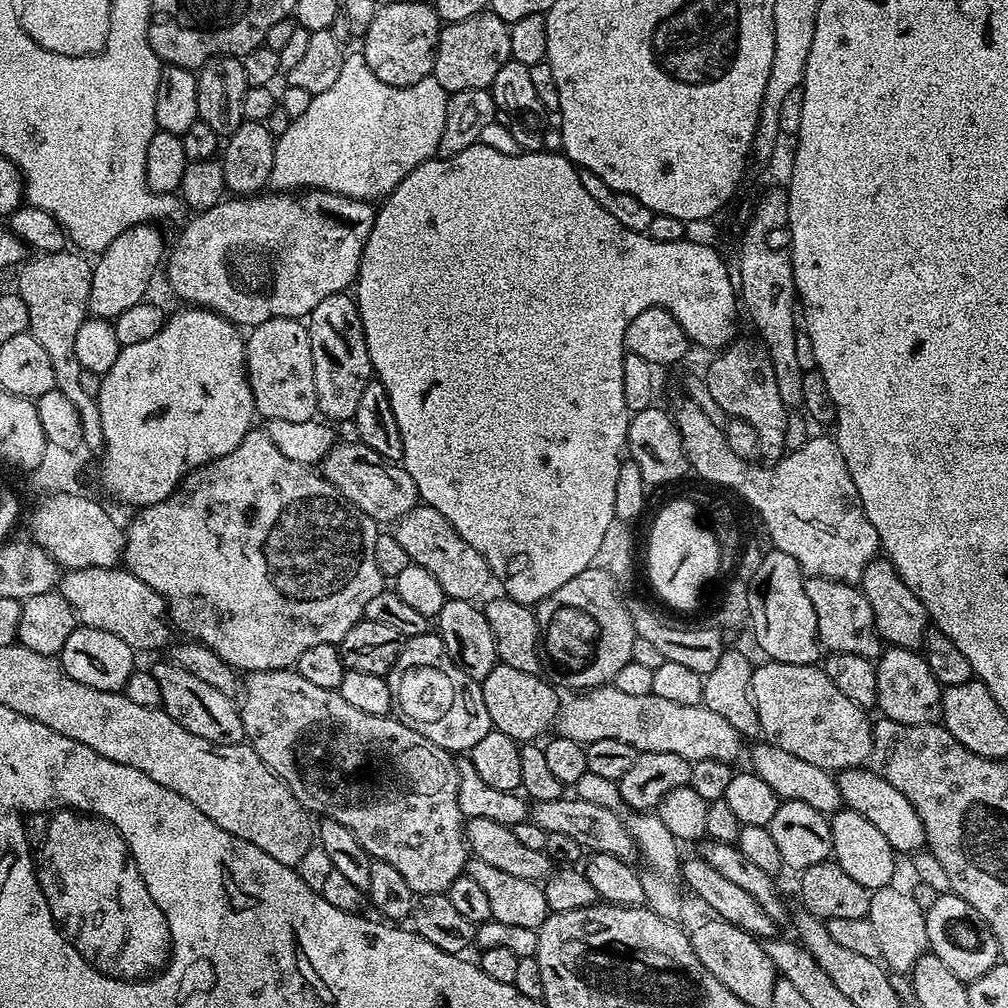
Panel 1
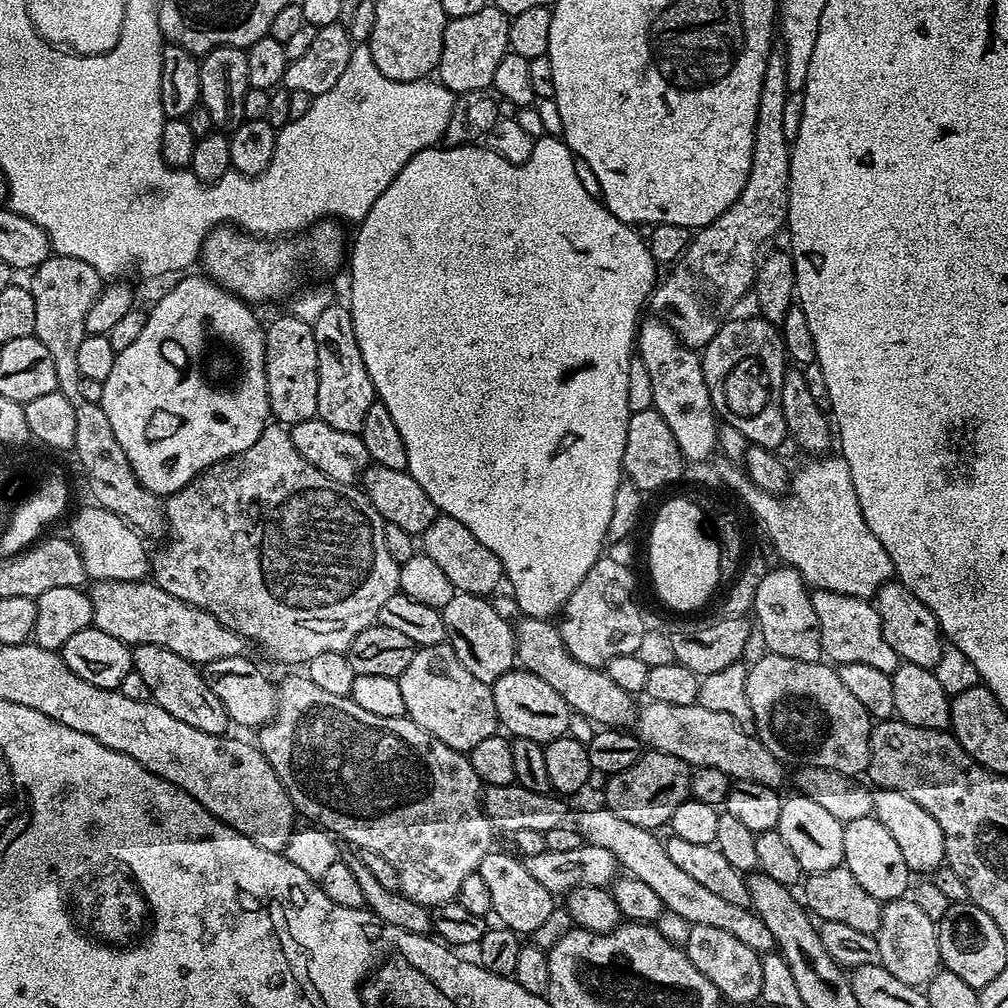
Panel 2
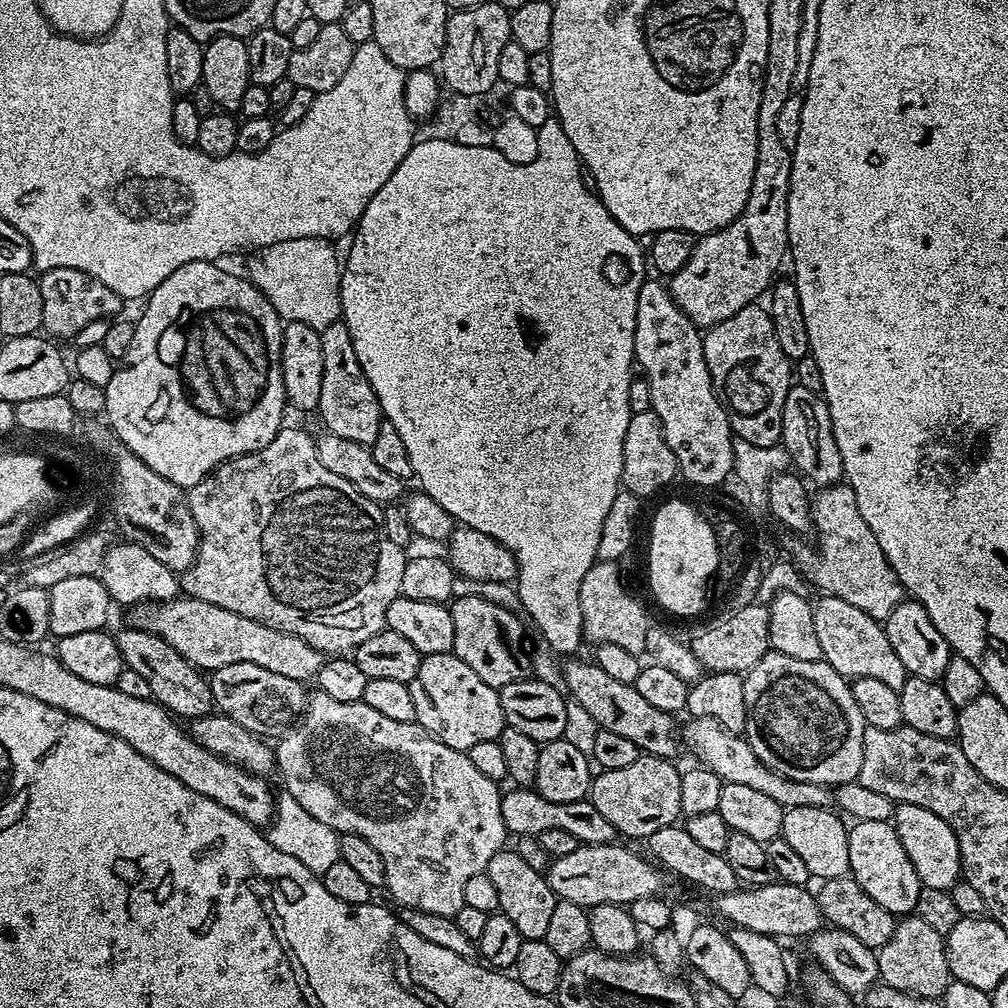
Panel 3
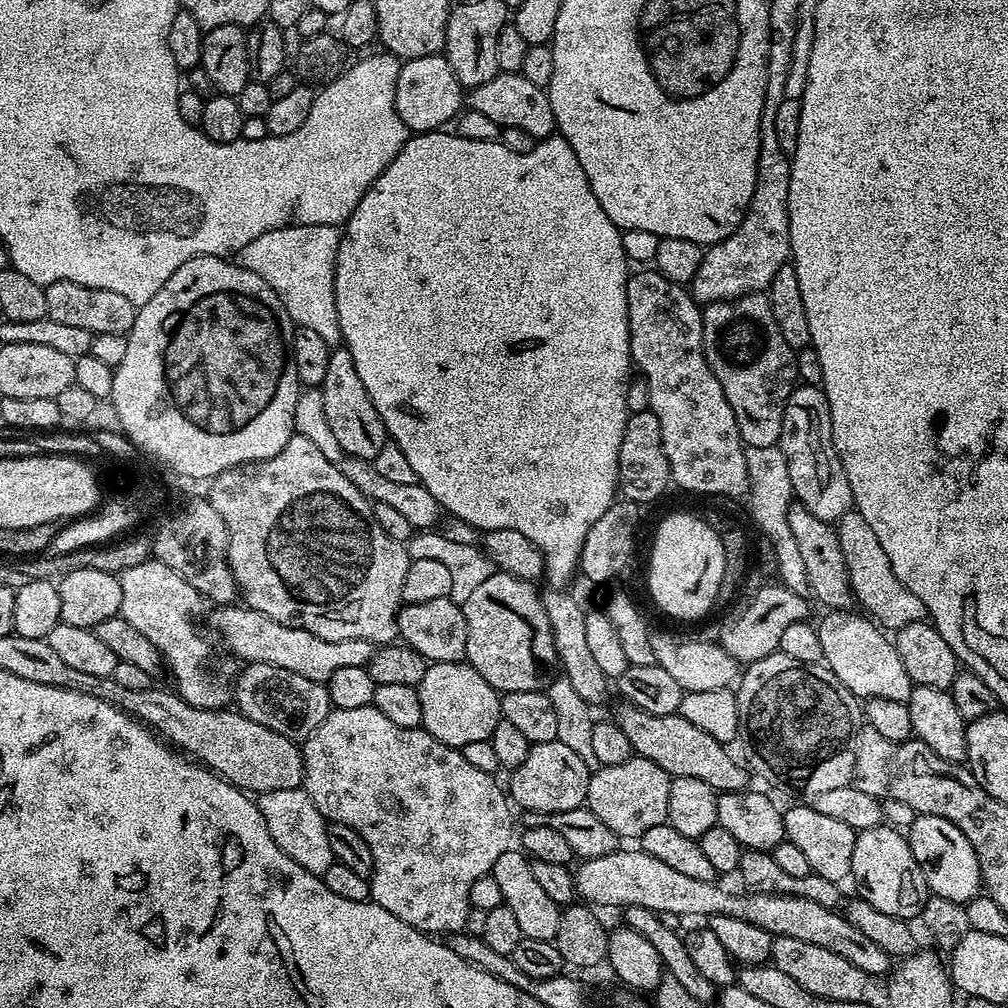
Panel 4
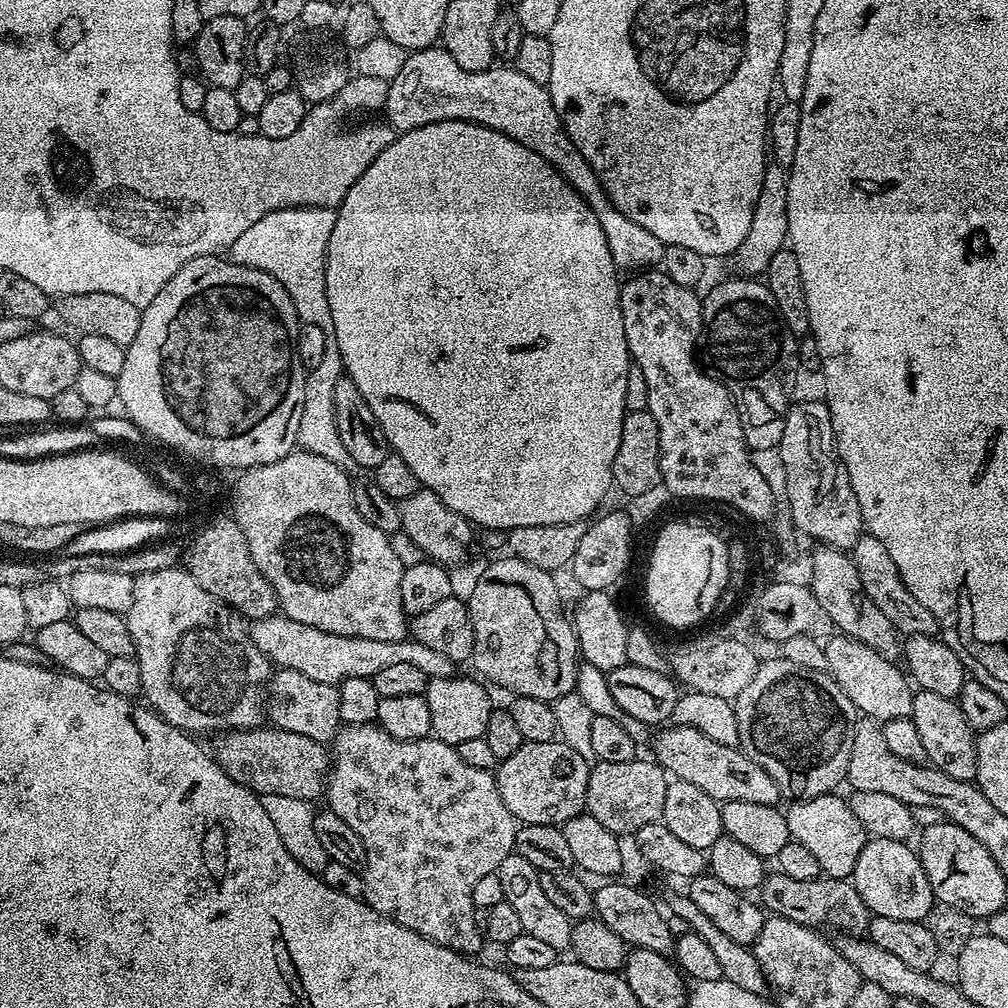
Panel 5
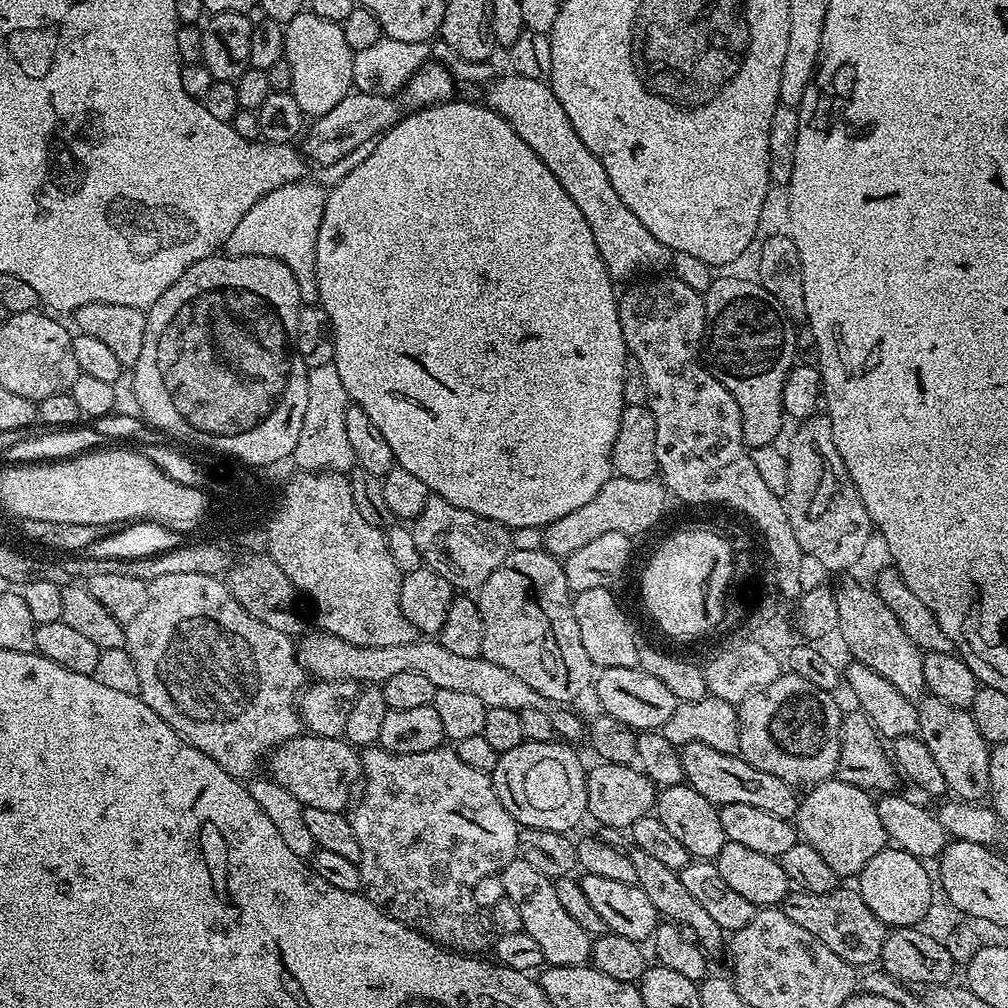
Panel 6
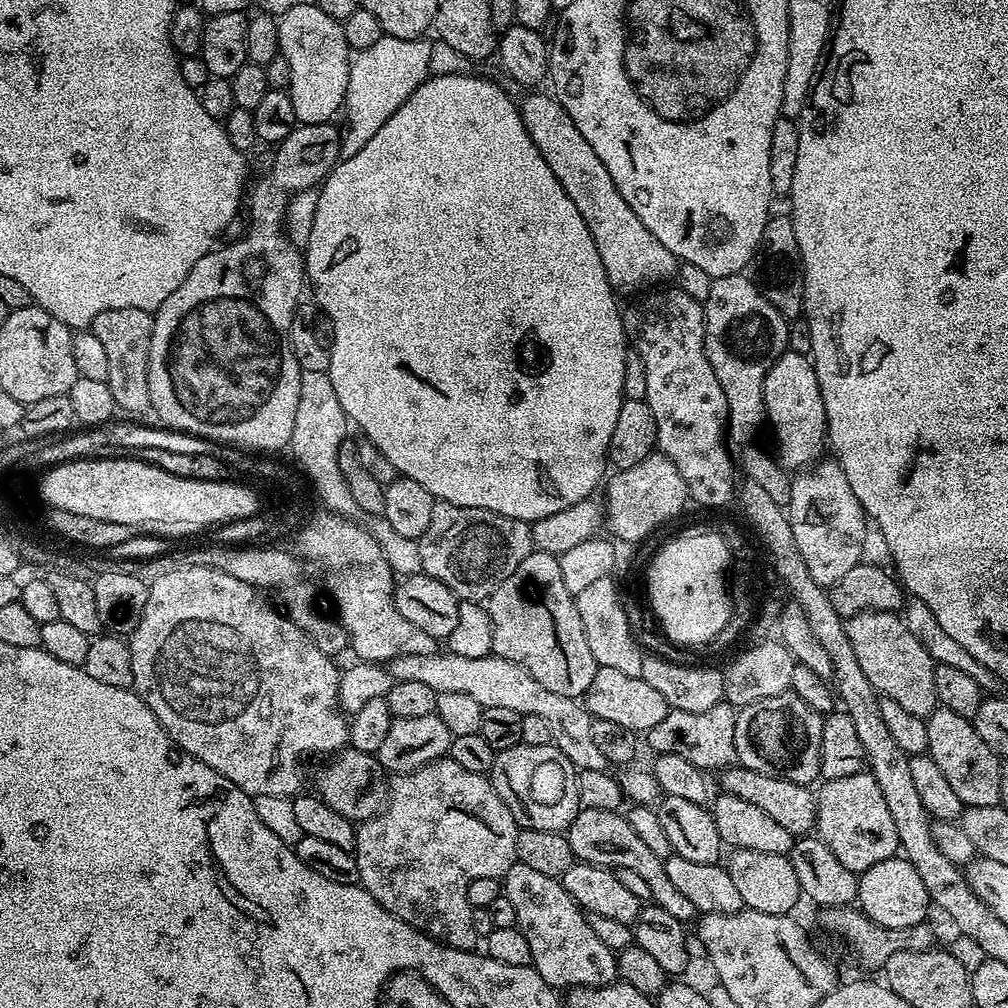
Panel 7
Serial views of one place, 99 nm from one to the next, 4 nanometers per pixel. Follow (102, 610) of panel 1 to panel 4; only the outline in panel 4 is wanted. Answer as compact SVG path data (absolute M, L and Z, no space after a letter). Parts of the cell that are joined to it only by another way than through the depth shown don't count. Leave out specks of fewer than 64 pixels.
M213 607L212 628L220 635L221 642L238 659L244 660L240 662L278 666L282 670L302 674L302 678L327 682L334 674L334 670L342 670L345 666L367 665L374 651L374 645L370 640L346 638L346 642L330 642L326 638L318 638L318 634L310 634L310 630L274 622L274 618L266 618L266 614L253 608L236 607Z

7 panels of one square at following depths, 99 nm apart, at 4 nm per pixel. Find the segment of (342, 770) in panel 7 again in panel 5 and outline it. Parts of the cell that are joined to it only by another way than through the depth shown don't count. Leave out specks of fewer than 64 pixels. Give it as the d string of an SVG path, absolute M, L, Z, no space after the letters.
M275 726L233 728L215 737L214 759L234 782L260 796L280 794L283 797L318 801L326 792L330 771L330 752L321 741L306 738Z

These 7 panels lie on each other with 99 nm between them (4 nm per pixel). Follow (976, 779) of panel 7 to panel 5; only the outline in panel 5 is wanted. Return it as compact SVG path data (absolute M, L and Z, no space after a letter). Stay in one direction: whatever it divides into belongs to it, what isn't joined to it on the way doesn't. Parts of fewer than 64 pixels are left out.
M917 691L912 697L912 715L910 718L918 730L918 735L922 737L922 747L926 749L927 763L931 767L942 770L942 774L950 774L950 778L975 781L978 770L977 733L972 731L970 722L966 722L966 714L962 714L956 700L942 698L942 694Z

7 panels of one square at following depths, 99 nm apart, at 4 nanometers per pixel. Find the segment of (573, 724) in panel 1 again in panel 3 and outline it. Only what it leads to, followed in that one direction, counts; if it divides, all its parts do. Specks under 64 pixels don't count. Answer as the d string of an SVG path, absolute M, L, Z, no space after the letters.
M712 718L689 719L688 725L682 728L682 744L689 748L697 756L699 763L706 768L712 768L714 774L718 774L721 780L730 784L750 786L754 790L762 790L762 794L774 798L786 810L794 806L818 806L828 808L833 803L834 796L825 785L811 784L810 782L794 782L779 776L774 770L770 770L754 754L754 750L748 745L743 735L726 730L718 726Z

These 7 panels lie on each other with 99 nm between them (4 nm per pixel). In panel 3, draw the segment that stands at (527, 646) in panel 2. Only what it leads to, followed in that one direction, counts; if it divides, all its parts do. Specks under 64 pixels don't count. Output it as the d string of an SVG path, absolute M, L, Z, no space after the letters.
M580 658L565 659L568 660L564 664L564 680L568 683L566 692L571 703L575 707L577 704L596 723L597 729L610 730L610 734L619 734L622 738L630 738L630 742L634 742L634 746L638 746L641 753L649 756L660 756L664 760L672 760L675 757L675 752L681 751L682 740L678 735L678 724L676 728L675 722L672 721L675 720L673 713L658 710L658 706L650 706L650 702L646 702L646 698L642 698L642 694L638 694L635 684L623 684L610 678L610 674L605 674L591 659L576 659Z

